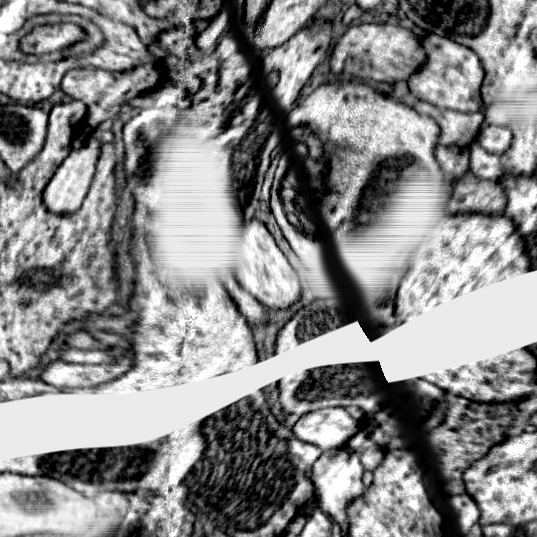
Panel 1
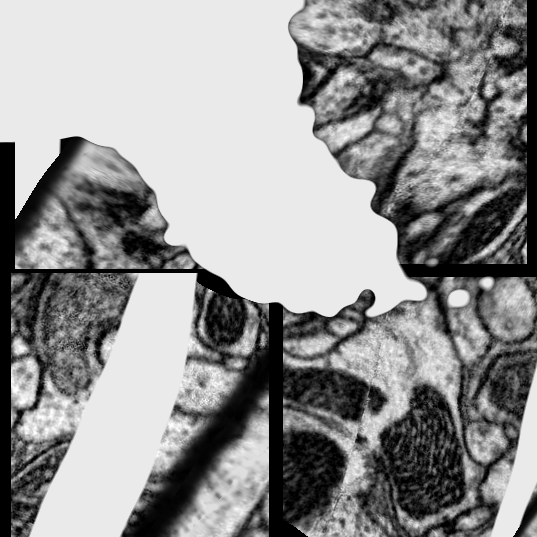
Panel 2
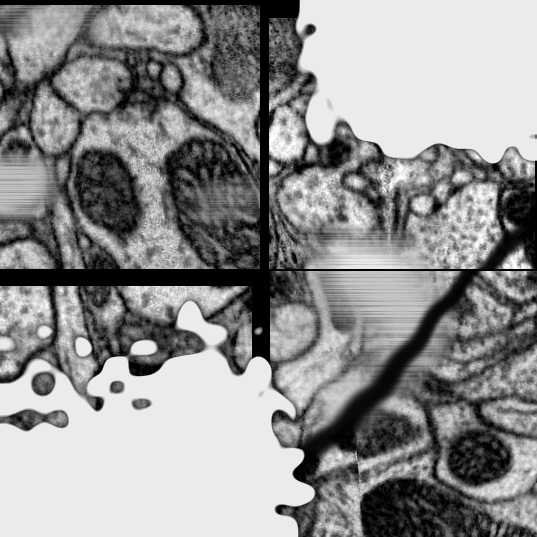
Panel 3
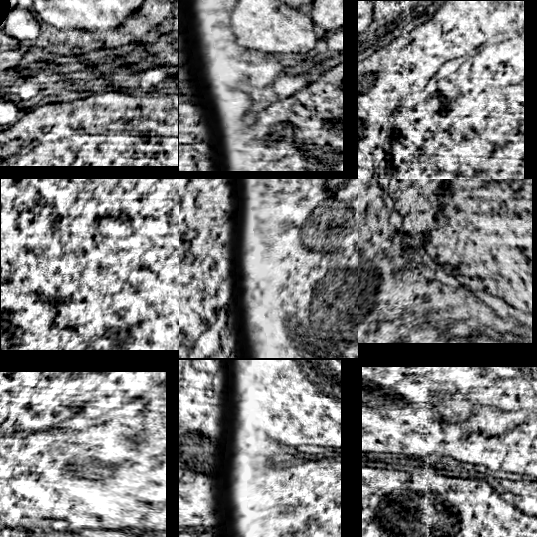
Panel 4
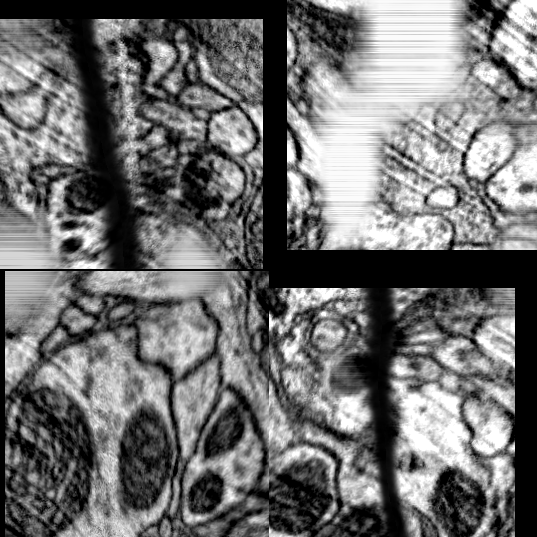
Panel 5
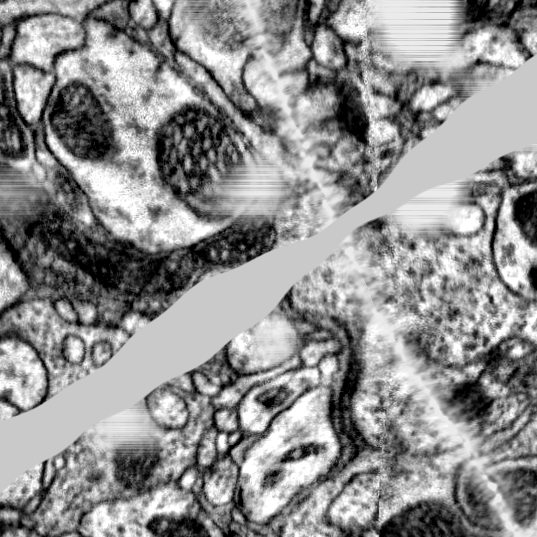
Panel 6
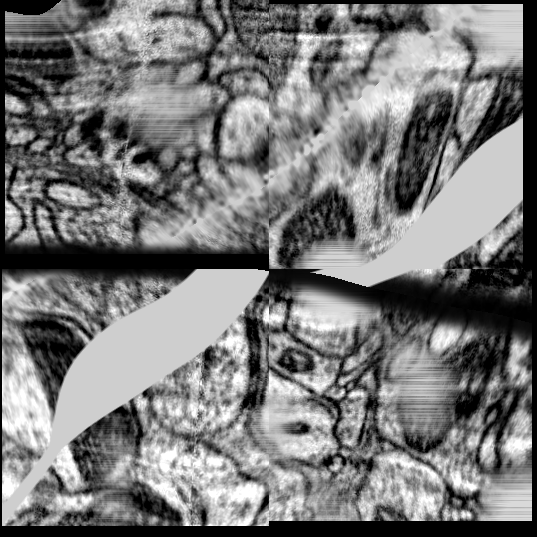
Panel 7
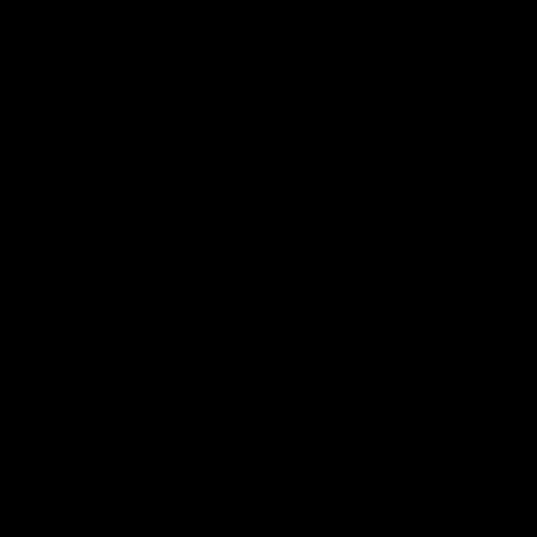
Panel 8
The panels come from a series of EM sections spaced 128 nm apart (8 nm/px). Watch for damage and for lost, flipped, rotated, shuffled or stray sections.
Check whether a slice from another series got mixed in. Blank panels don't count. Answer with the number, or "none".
4

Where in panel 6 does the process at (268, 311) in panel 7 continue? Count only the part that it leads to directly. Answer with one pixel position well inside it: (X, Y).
(328, 367)

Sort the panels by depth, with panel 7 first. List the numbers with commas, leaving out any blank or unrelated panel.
7, 6, 5, 3, 2, 1

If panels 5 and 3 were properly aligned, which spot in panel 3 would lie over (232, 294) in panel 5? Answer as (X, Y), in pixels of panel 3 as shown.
(29, 40)

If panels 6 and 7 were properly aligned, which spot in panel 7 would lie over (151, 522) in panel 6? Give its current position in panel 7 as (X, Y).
(400, 477)

